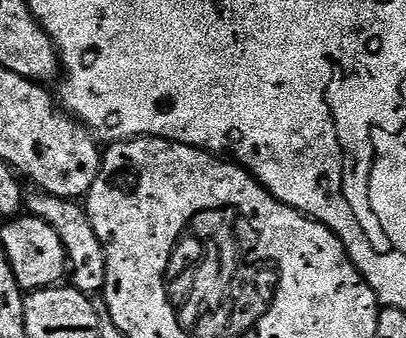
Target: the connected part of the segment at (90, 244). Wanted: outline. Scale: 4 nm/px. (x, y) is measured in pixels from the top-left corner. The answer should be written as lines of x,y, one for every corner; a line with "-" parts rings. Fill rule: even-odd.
44,193
33,194
37,195
30,194
27,199
28,214
47,221
47,225
51,225
51,229
55,229
55,233
59,233
65,246
72,286
90,297
96,296
96,291
97,294
104,292
107,281
107,261
103,253
103,245
99,245
99,237
95,237
95,229
91,229
88,211
80,202
71,199
60,199

